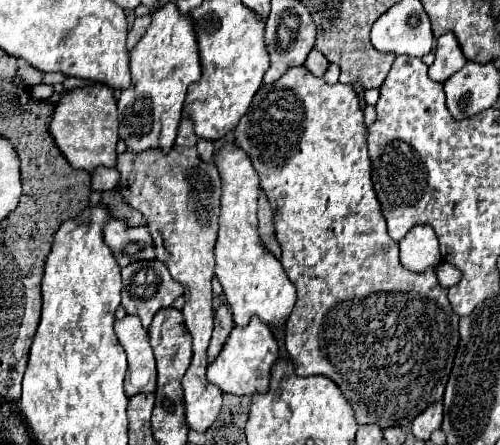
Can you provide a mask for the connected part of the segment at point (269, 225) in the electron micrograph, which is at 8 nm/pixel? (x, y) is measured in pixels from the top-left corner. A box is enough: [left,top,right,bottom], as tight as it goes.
[259,193,281,257]

